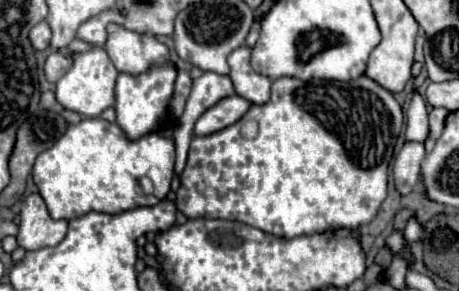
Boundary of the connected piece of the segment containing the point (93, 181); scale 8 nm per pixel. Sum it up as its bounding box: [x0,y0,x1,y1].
[33,118,175,220]

